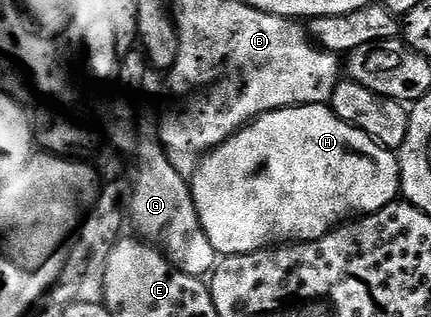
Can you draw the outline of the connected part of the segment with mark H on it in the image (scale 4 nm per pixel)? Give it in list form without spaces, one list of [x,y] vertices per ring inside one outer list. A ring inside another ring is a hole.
[[[328,105],[319,106],[288,106],[282,110],[272,110],[270,114],[262,114],[253,119],[249,125],[244,126],[238,134],[232,134],[222,146],[217,146],[209,151],[201,160],[196,174],[191,178],[191,189],[195,208],[199,212],[199,220],[207,232],[207,238],[217,249],[218,255],[232,256],[235,254],[254,254],[257,250],[276,248],[282,244],[296,244],[299,242],[314,242],[325,234],[329,234],[338,226],[356,220],[366,214],[379,212],[383,207],[398,201],[401,192],[399,180],[399,164],[397,155],[386,146],[380,146],[371,136],[367,136],[359,128],[339,120],[337,113]]]

